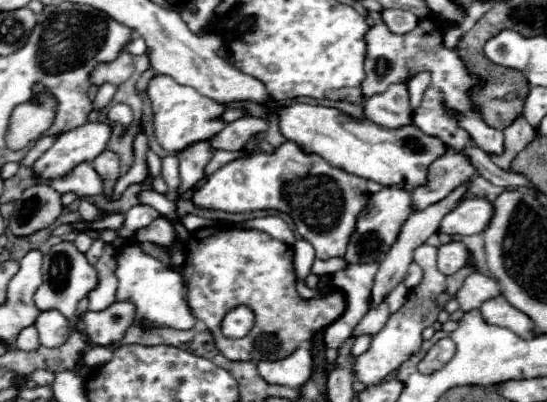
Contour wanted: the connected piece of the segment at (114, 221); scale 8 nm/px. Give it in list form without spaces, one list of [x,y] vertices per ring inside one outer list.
[[[111,215],[111,217],[105,217],[101,221],[97,221],[97,223],[91,223],[91,225],[77,223],[75,227],[77,229],[113,229],[113,231],[119,231],[123,227],[123,221],[125,221],[123,215]]]

